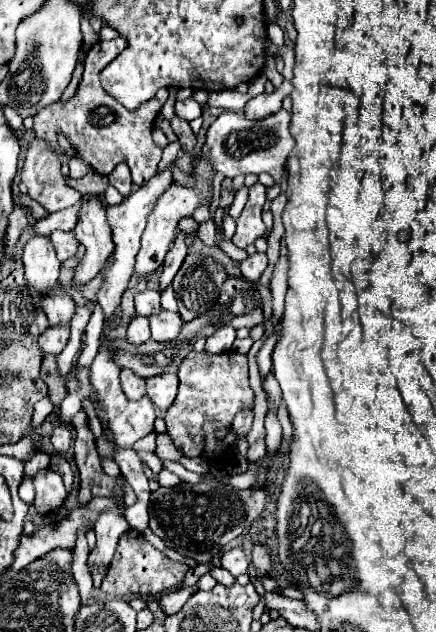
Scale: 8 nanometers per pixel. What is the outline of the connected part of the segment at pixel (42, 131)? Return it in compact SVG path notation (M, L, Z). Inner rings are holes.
M114 38L110 42L102 42L102 40L96 42L86 54L86 68L84 68L84 76L78 84L76 94L70 100L66 100L64 104L58 101L43 108L33 117L33 130L36 138L50 144L50 148L54 150L54 154L60 158L62 164L70 164L72 156L68 156L60 148L60 144L58 144L60 132L72 144L74 158L86 162L98 174L108 176L116 168L116 164L126 162L132 170L134 184L142 186L148 178L154 176L154 172L158 170L158 162L162 158L162 148L158 148L154 144L150 132L154 128L154 120L156 120L160 108L164 106L164 102L170 96L170 92L166 88L162 88L156 94L156 98L152 98L148 104L142 104L136 110L126 110L126 108L122 108L122 104L118 104L114 98L110 98L102 90L98 74L104 66L108 66L124 50L124 46L126 46L126 40L122 40L122 38Z

